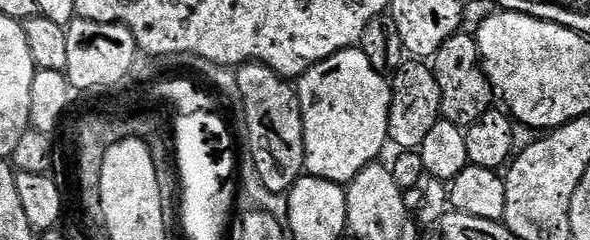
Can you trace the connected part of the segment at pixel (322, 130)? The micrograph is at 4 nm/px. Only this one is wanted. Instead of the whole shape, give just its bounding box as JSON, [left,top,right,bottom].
[298,48,392,182]

